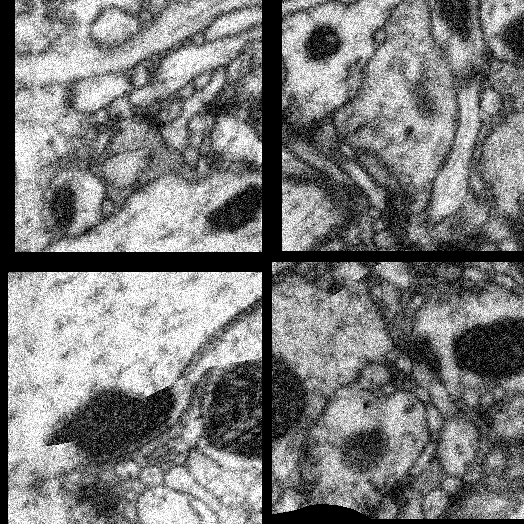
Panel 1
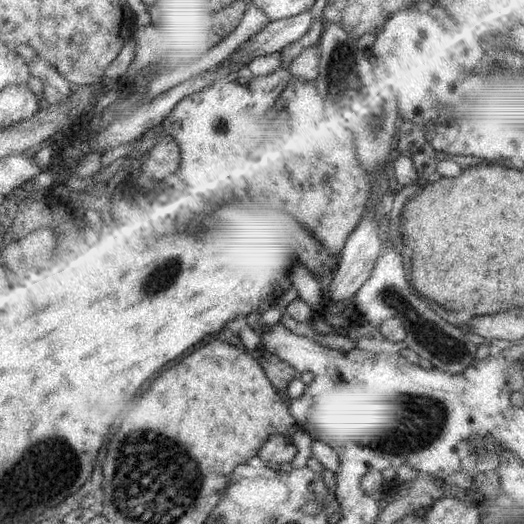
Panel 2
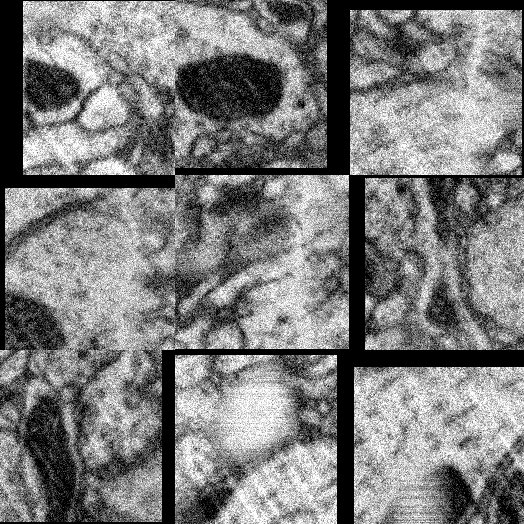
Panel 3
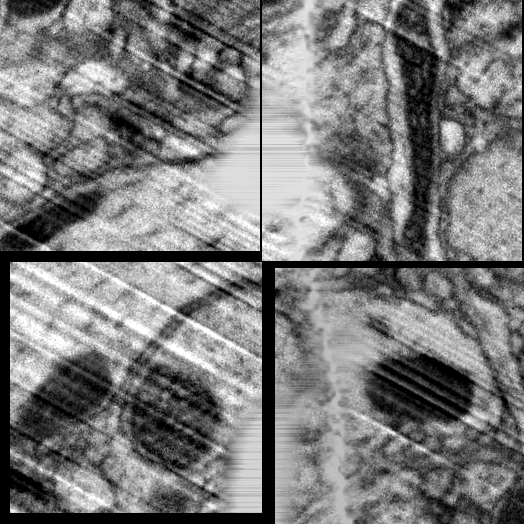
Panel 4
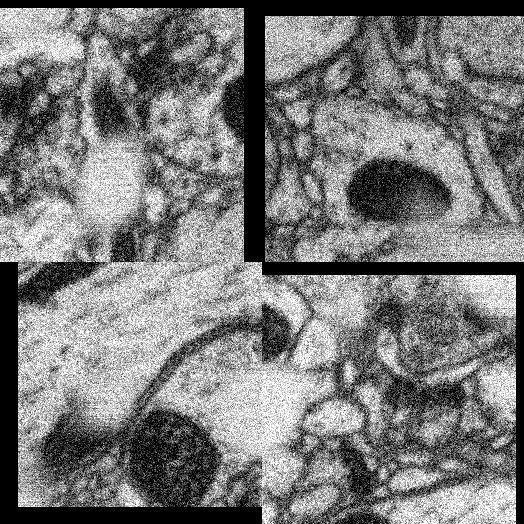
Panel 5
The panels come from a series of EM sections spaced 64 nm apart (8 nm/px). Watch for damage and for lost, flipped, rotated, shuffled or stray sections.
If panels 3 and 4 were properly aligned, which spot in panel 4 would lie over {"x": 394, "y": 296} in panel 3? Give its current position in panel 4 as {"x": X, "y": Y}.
{"x": 371, "y": 227}

